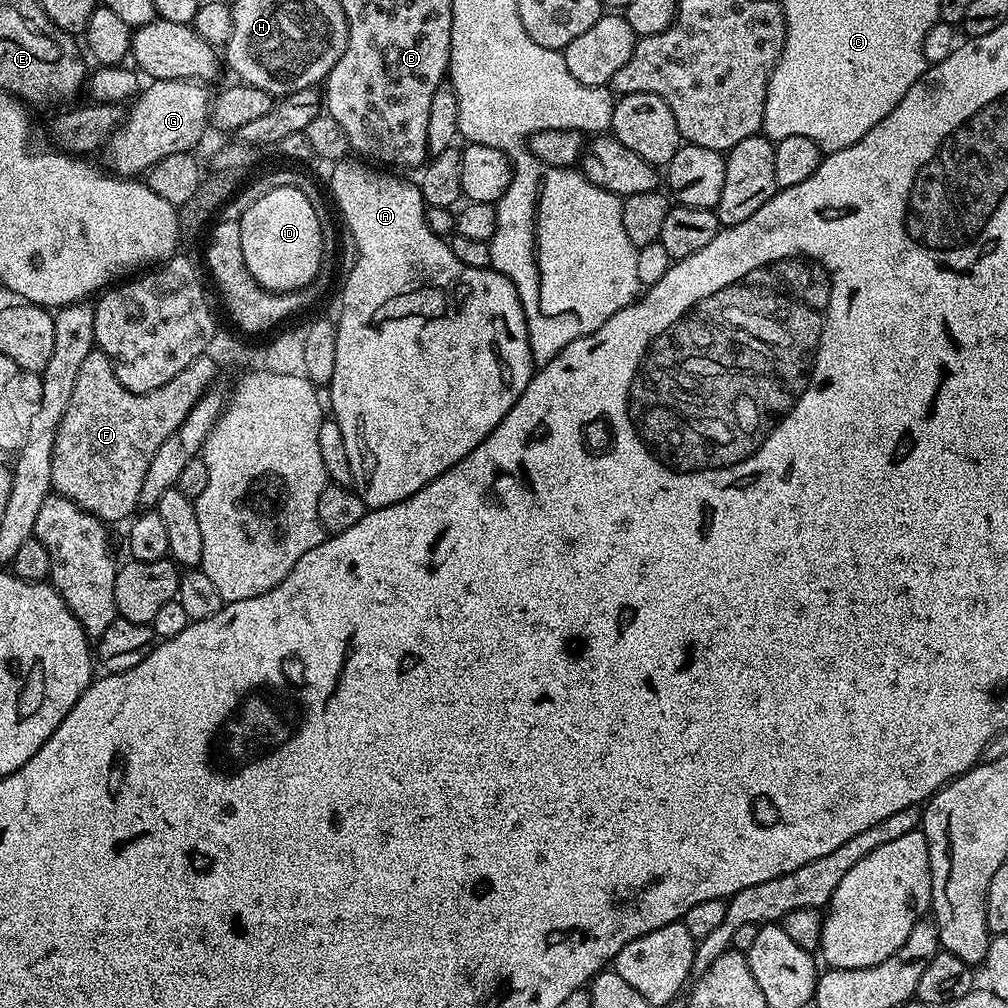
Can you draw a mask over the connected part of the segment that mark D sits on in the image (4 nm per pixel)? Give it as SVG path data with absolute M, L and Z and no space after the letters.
M284 184L262 194L239 218L240 249L242 258L246 258L246 270L271 292L297 292L320 272L324 257L322 230L313 197L306 193L304 188Z

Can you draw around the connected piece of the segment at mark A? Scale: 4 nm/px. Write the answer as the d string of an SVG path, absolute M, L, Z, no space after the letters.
M345 158L345 159L342 159L342 160L338 160L338 161L335 161L335 163L333 163L333 164L332 164L332 165L331 165L331 168L332 168L332 196L333 196L333 197L332 197L332 196L331 196L331 199L332 199L332 200L333 200L333 201L334 201L334 204L335 204L335 200L334 200L334 199L336 199L336 204L337 204L337 206L338 206L338 207L340 207L340 212L341 212L341 214L342 214L342 215L344 215L344 224L345 224L345 226L346 226L346 227L348 227L348 232L349 232L349 234L350 234L350 235L352 235L352 240L353 240L353 242L354 242L354 243L356 243L356 261L354 261L354 262L353 262L353 264L352 264L352 269L350 269L350 270L349 270L349 272L348 272L348 277L346 277L346 278L345 278L345 280L344 280L344 293L342 293L342 294L341 294L341 296L340 296L340 300L341 300L341 304L340 304L340 320L339 320L339 319L337 319L337 320L336 320L336 321L335 321L335 325L336 325L336 353L335 353L335 354L334 354L334 374L333 374L333 375L332 375L332 383L331 383L331 385L330 385L330 391L332 391L332 412L331 412L331 408L330 408L330 416L331 416L331 419L333 419L333 420L336 420L336 421L337 421L337 422L338 422L338 426L339 426L339 428L340 428L340 429L342 429L342 438L343 438L343 439L344 439L344 440L345 440L345 441L346 441L346 454L347 454L347 455L348 455L348 456L349 456L349 457L350 457L350 470L351 470L351 471L352 471L352 483L353 483L353 485L354 485L354 491L356 491L356 493L358 493L358 494L359 494L359 496L360 496L360 497L361 497L361 498L362 498L362 502L363 502L363 503L364 503L364 506L365 506L365 509L368 509L368 510L371 510L371 509L373 509L373 508L385 508L385 507L386 507L386 506L394 506L394 505L395 505L395 504L397 504L397 503L398 503L398 502L402 502L402 501L403 501L403 500L405 500L405 499L406 499L406 498L410 498L410 494L418 494L418 490L422 490L422 486L426 486L426 485L427 485L427 484L429 484L429 483L430 483L430 482L434 482L434 478L438 478L438 477L439 477L439 476L440 476L440 475L441 475L441 474L443 474L443 472L445 472L445 471L446 471L446 470L450 470L450 466L454 466L454 465L455 465L455 464L457 464L457 463L458 463L458 462L462 462L462 458L466 458L466 454L470 454L470 450L474 450L474 446L478 446L478 445L479 445L479 444L481 444L481 443L482 443L482 441L484 441L484 439L486 439L486 437L488 437L488 435L490 435L490 434L491 434L491 433L492 433L492 431L493 431L493 430L494 430L494 426L498 426L498 422L502 422L502 418L506 418L506 414L507 414L507 413L508 413L508 411L509 411L509 410L510 410L510 406L514 406L514 402L518 402L518 398L519 398L519 397L520 397L520 395L521 395L521 394L522 394L522 390L526 390L526 386L527 386L527 385L528 385L528 383L529 383L529 382L530 382L530 378L531 378L531 377L532 377L532 373L533 373L533 371L534 371L534 361L533 361L533 358L532 358L532 351L531 351L531 350L530 350L530 338L529 338L529 337L528 337L528 327L527 327L527 326L526 326L526 314L525 314L525 313L524 313L524 311L523 311L523 310L522 310L522 302L521 302L521 301L520 301L520 299L519 299L519 298L518 298L518 290L514 290L514 286L513 286L513 285L512 285L512 283L511 283L511 282L510 282L510 278L506 278L506 277L505 277L505 276L503 276L503 274L502 274L502 273L501 273L501 272L498 272L498 271L496 271L496 269L495 269L495 268L493 268L493 267L491 267L491 266L489 266L489 267L487 267L487 268L475 268L475 267L474 267L474 266L466 266L466 265L465 265L465 264L464 264L464 263L463 263L463 262L458 262L458 258L454 258L454 250L453 250L453 249L452 249L452 245L451 245L451 243L449 243L449 241L448 241L448 240L447 240L447 239L445 239L445 237L442 237L442 236L435 236L435 235L434 235L434 233L433 233L433 232L432 232L432 231L431 231L431 230L430 230L430 226L429 226L429 225L428 225L428 223L427 223L427 222L426 222L426 214L425 214L425 213L424 213L424 210L425 210L425 207L426 207L426 205L425 205L425 203L424 203L424 199L423 199L423 198L422 198L422 194L421 194L421 193L420 193L420 186L419 186L419 183L416 183L416 182L413 182L413 181L412 181L412 184L411 184L411 182L410 182L410 181L408 181L408 180L399 180L399 178L398 178L398 177L396 177L396 176L391 176L391 174L392 174L392 175L396 175L396 174L393 174L393 173L392 173L392 172L391 172L391 171L388 171L388 170L377 170L377 169L376 169L376 168L375 168L375 167L372 167L372 166L369 166L369 165L368 165L368 164L367 164L367 163L364 163L364 162L361 162L361 161L360 161L360 160L359 160L359 159L356 159L356 160L357 160L357 161L356 161L356 160L352 160L352 159L356 159L356 158Z

